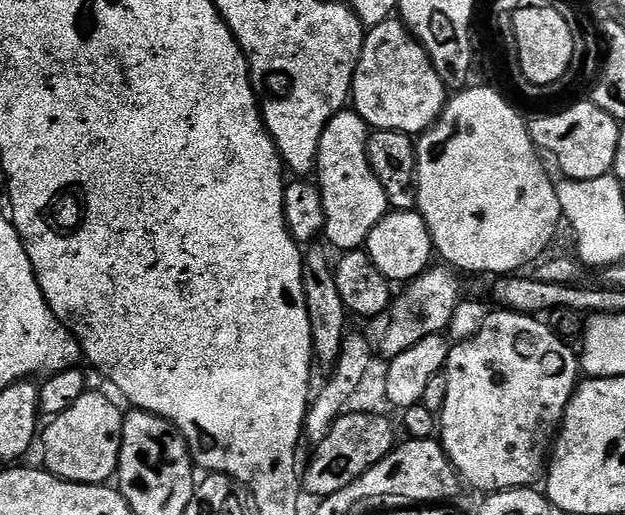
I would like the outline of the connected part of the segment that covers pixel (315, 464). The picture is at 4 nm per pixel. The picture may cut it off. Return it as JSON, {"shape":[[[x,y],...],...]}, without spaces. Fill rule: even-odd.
{"shape":[[[344,412],[328,431],[327,437],[313,446],[314,454],[306,465],[306,473],[304,469],[300,477],[301,488],[321,499],[332,496],[336,491],[360,479],[364,471],[380,463],[384,455],[394,450],[394,425],[389,419],[389,416],[380,414]]]}

